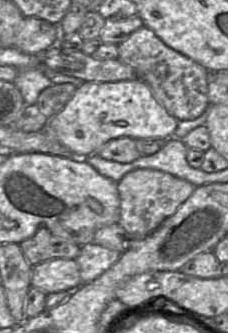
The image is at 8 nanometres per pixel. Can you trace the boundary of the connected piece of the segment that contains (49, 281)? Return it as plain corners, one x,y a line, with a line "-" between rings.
54,258
32,267
31,286
45,294
73,292
82,284
75,259

